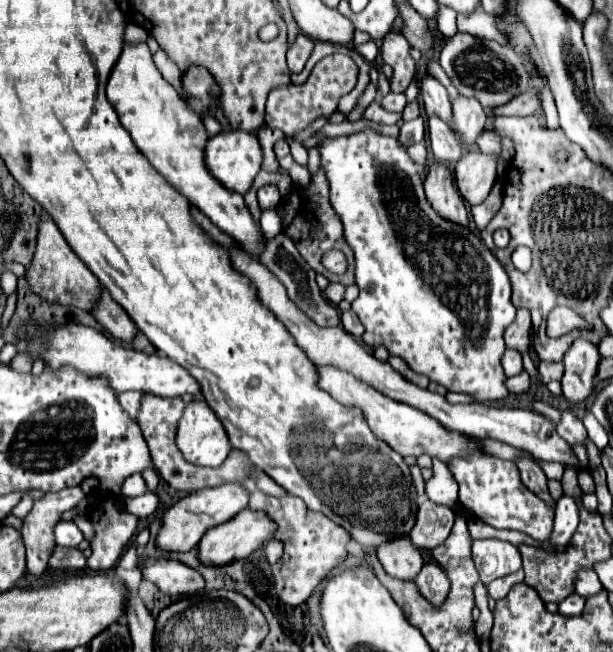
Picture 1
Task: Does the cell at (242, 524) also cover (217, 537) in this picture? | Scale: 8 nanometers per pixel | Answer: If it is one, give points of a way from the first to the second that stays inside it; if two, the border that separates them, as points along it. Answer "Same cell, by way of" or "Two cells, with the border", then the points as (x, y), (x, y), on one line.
Same cell, by way of (229, 529)

